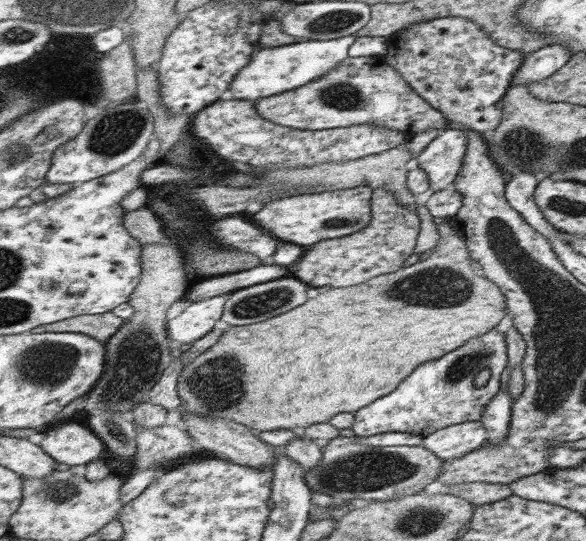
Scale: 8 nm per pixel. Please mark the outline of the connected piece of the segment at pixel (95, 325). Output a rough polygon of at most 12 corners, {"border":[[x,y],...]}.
{"border":[[109,311],[68,317],[30,333],[73,332],[106,343],[126,323]]}

